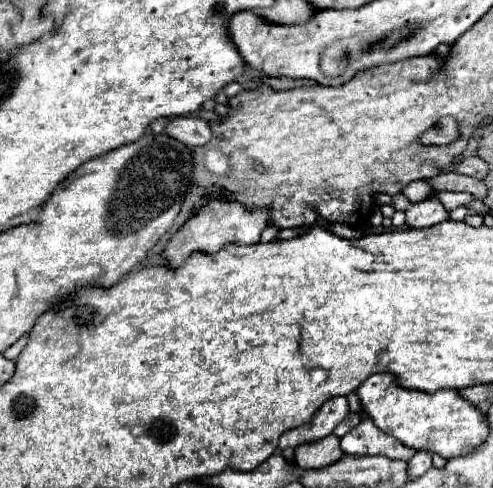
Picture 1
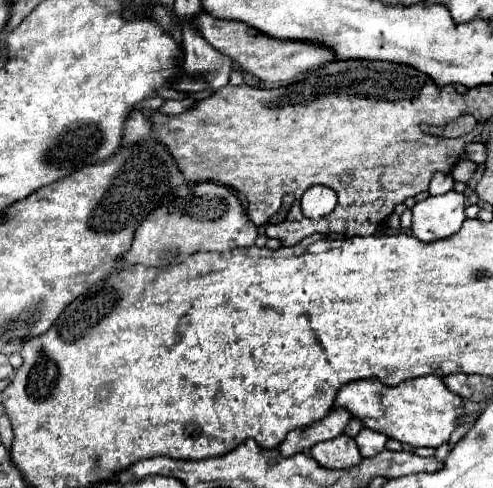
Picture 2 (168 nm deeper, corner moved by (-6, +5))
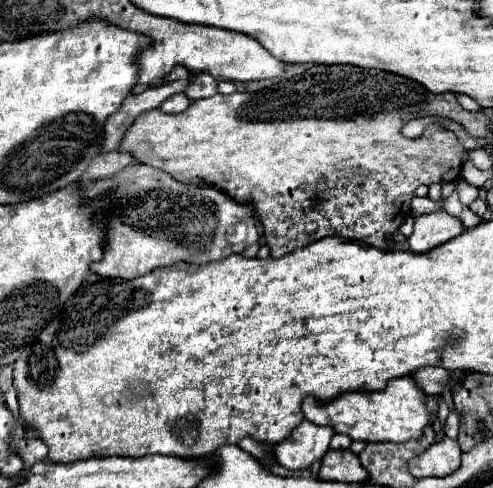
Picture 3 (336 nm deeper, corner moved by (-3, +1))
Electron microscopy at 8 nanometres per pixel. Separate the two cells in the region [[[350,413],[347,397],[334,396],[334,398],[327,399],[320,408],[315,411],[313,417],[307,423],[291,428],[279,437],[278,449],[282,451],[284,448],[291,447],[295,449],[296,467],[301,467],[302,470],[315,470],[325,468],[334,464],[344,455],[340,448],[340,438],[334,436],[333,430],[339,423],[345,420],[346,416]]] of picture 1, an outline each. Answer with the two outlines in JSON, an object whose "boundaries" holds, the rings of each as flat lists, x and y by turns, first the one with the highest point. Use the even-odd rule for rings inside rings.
{"boundaries":[[[334,396,334,398,327,399,307,423,297,426,297,428,291,428,279,437,279,451,287,447,295,449,300,444,326,438,333,433,339,423,345,420,349,413,347,397]],[[333,433,321,440,300,444,295,447,294,452,296,467,301,467,302,470,325,468,344,456,340,448,340,438]]]}

